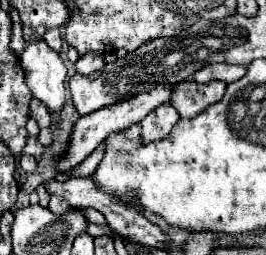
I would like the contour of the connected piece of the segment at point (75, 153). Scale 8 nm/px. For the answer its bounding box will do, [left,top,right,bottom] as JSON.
[59,83,173,169]

